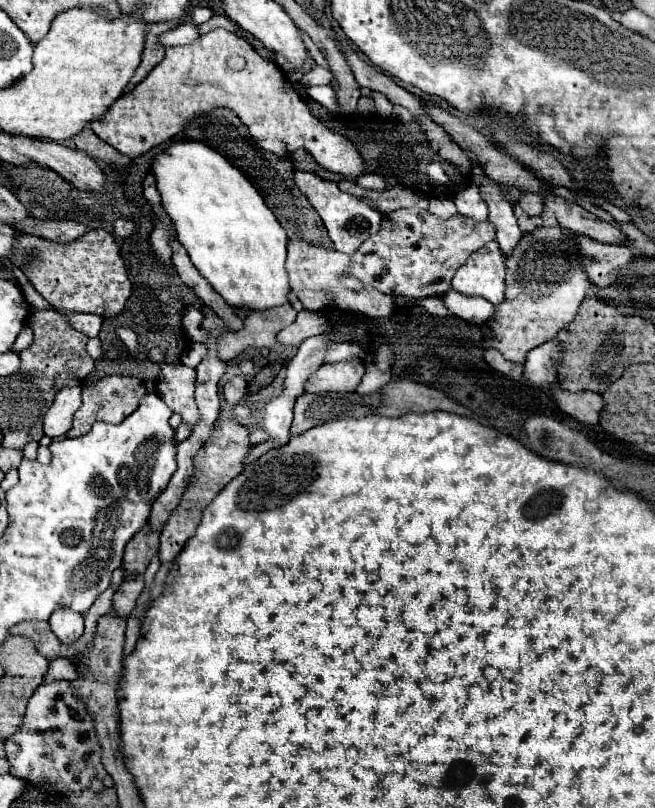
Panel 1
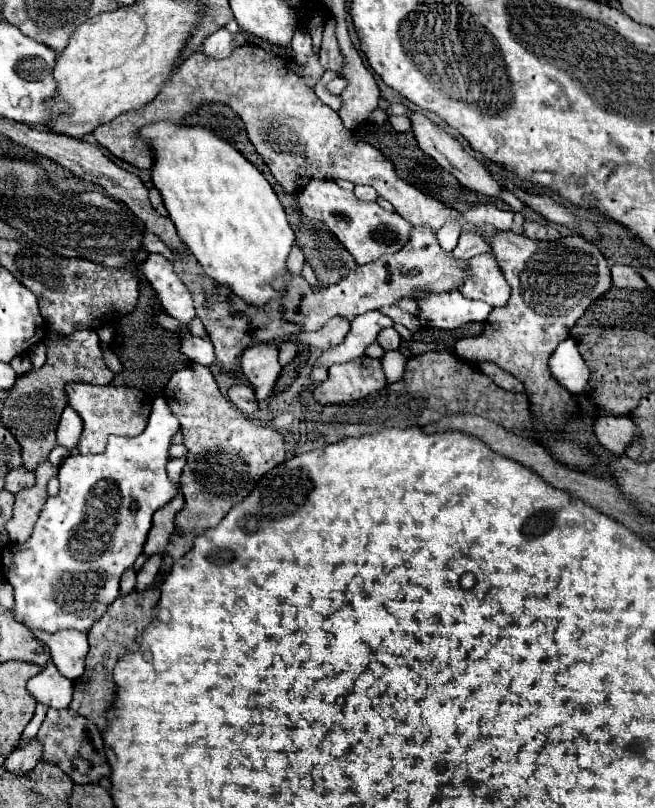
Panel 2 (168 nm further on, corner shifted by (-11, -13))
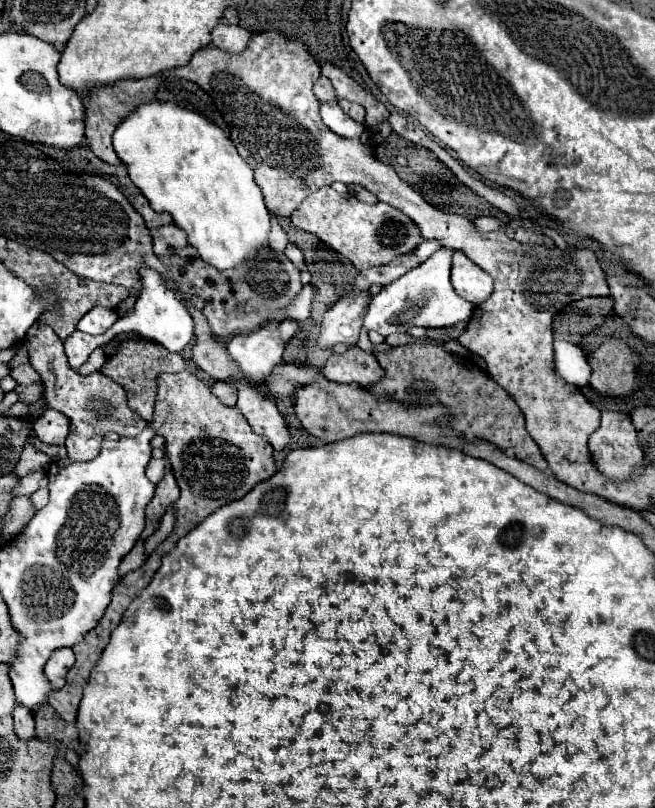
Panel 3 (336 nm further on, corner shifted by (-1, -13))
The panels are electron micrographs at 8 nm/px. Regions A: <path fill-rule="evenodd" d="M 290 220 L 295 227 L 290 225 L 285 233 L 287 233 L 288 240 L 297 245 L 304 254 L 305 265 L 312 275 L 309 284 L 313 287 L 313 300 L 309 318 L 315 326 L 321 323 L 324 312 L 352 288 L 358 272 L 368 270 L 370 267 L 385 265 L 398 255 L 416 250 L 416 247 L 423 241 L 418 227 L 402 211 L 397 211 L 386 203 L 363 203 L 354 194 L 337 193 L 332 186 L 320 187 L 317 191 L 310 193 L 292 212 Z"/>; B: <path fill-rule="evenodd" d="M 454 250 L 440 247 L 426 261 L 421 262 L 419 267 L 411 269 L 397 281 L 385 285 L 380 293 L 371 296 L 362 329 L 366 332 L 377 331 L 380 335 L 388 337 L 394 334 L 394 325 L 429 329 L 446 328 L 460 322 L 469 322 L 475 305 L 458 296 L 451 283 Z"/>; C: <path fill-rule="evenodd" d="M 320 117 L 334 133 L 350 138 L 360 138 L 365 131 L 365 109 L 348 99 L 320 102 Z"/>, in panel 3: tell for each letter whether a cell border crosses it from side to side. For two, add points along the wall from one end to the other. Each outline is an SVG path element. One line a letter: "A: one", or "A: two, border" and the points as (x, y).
A: two, border (295, 227), (315, 234), (328, 246), (346, 257), (358, 271)
B: one
C: two, border (338, 100), (339, 106), (349, 116), (362, 123)

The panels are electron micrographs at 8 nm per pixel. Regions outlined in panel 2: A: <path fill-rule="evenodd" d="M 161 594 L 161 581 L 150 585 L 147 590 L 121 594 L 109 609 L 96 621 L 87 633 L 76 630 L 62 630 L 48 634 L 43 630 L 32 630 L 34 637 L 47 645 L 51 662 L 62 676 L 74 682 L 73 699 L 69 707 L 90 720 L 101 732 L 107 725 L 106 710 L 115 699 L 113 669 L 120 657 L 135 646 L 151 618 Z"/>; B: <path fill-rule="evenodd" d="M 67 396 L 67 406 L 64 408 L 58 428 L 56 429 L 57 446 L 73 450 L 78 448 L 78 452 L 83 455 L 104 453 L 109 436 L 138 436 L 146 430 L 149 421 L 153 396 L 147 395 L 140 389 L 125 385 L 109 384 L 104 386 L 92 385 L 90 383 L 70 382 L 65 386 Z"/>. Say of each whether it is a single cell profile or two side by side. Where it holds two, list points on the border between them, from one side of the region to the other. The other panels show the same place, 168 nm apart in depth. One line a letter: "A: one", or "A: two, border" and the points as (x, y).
A: two, border (87, 633), (88, 649), (84, 658), (84, 670), (73, 681)
B: two, border (67, 406), (70, 406), (77, 413), (82, 422), (77, 446)

